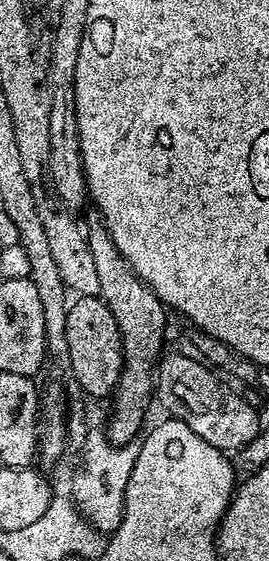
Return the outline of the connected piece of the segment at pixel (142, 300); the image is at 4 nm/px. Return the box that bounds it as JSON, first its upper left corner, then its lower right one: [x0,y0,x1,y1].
[86,221,168,445]

